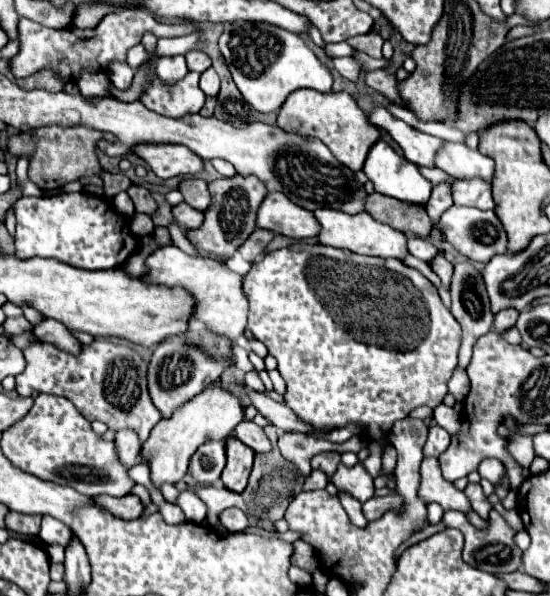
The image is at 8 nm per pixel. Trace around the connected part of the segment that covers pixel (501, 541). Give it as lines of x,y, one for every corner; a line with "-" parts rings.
447,510
443,514
443,524
449,526
449,528
457,528
463,532
465,536
465,546
463,546
463,560
471,566
477,566
479,570
483,572
489,572
489,574
495,574
495,572
515,572
519,566
521,566
521,550
515,546
513,542
513,534
515,530
503,520
503,516
497,512
497,510
491,510
489,514
491,518
491,528
487,530
477,530
465,514
461,512
453,512
453,510

